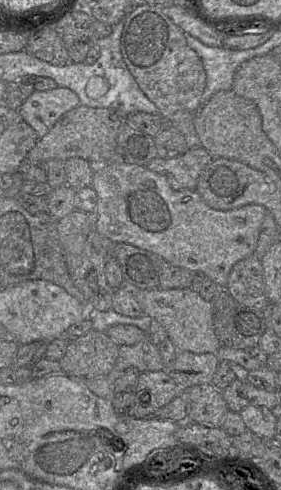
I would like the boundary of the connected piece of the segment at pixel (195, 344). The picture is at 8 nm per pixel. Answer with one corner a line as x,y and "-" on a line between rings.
123,283
120,287
134,296
145,315
164,327
178,352
216,354
222,347
214,331
212,302
204,300
192,288
142,290
129,283

